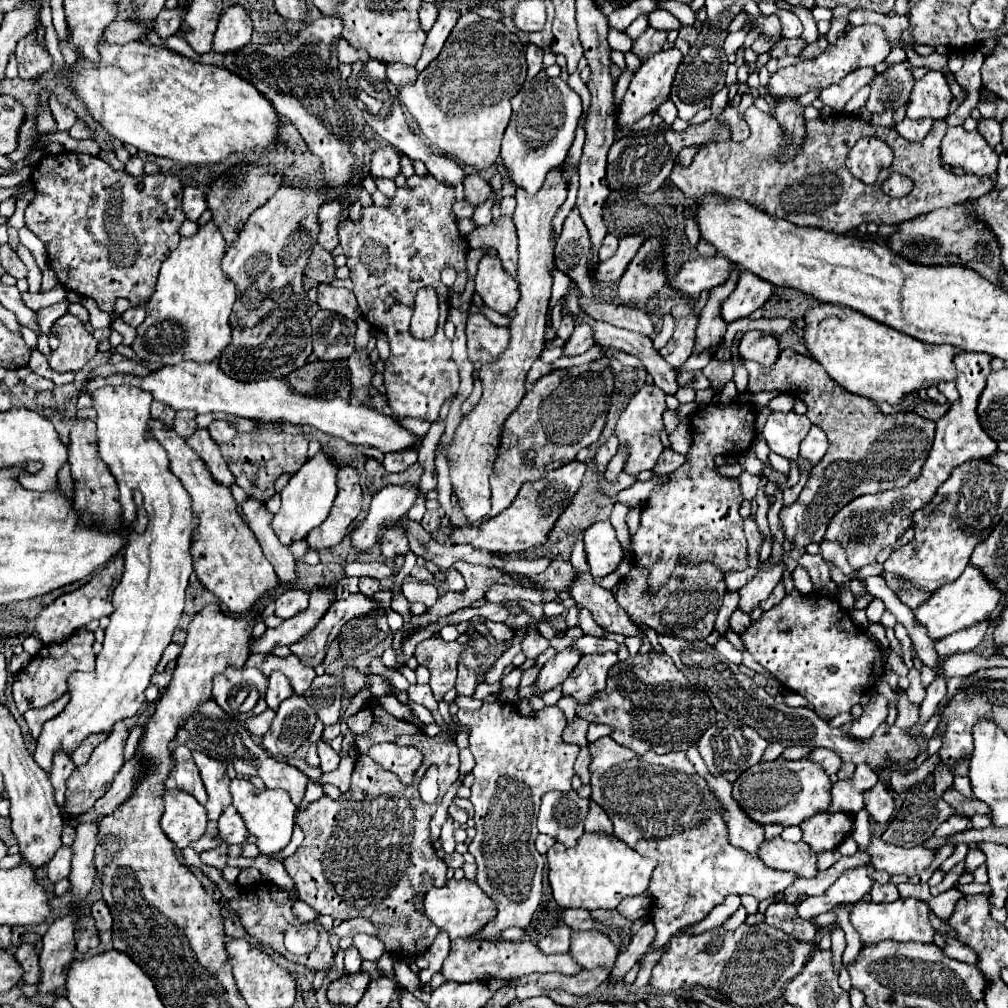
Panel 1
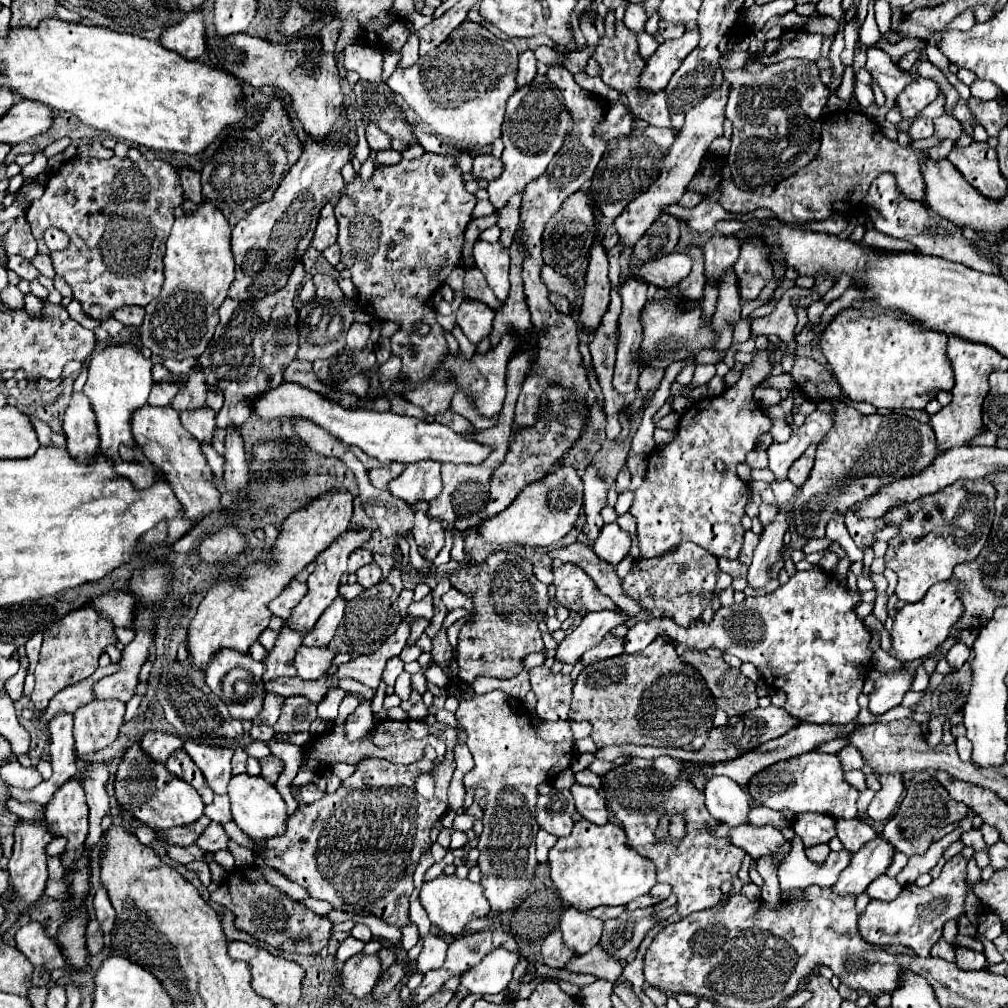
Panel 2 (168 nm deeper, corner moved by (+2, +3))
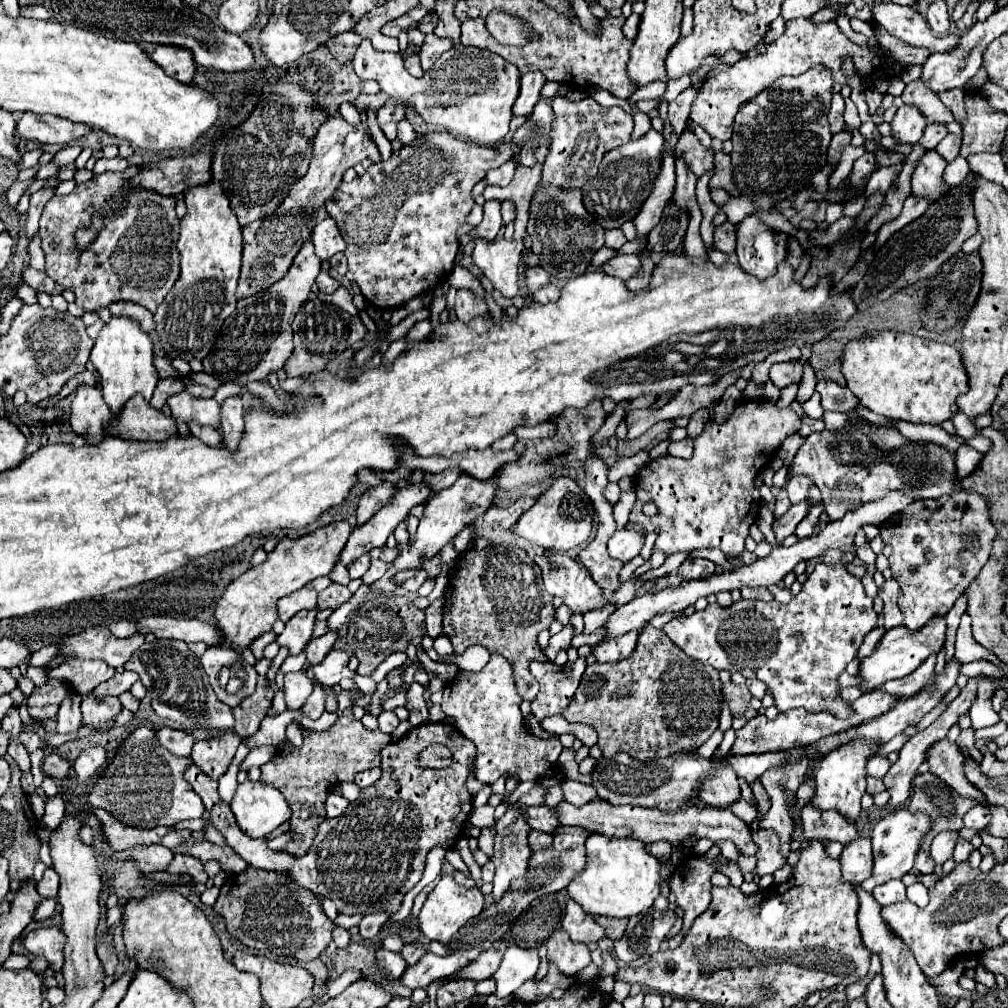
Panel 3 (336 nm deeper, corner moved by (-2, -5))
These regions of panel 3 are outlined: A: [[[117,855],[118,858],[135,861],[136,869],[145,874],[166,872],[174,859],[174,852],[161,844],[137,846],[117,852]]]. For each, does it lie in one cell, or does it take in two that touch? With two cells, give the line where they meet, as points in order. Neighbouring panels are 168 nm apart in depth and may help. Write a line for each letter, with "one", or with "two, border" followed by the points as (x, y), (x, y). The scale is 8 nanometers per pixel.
A: one

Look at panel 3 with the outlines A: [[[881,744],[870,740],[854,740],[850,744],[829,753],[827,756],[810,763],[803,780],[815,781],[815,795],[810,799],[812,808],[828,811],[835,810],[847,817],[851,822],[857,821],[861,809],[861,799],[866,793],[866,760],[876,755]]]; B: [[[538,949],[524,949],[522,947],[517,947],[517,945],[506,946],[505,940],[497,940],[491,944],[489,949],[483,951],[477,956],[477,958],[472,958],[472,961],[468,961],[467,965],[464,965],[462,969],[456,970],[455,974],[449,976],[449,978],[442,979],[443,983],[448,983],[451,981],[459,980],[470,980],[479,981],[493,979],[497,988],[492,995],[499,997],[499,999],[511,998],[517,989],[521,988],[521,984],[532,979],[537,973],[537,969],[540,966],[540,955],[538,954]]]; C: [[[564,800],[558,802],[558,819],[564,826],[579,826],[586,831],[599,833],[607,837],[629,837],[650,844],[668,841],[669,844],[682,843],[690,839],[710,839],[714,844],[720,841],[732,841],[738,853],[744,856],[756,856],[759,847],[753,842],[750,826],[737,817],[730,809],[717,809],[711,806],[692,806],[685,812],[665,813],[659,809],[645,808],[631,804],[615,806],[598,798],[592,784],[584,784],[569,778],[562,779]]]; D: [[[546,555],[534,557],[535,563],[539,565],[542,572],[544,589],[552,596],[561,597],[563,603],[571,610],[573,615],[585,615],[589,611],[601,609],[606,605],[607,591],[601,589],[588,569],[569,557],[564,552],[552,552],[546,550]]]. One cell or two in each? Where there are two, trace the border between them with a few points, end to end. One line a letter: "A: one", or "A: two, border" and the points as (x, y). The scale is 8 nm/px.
A: one
B: two, border (508, 946), (499, 962), (490, 978)
C: two, border (597, 798), (589, 803), (578, 806), (563, 800)
D: one

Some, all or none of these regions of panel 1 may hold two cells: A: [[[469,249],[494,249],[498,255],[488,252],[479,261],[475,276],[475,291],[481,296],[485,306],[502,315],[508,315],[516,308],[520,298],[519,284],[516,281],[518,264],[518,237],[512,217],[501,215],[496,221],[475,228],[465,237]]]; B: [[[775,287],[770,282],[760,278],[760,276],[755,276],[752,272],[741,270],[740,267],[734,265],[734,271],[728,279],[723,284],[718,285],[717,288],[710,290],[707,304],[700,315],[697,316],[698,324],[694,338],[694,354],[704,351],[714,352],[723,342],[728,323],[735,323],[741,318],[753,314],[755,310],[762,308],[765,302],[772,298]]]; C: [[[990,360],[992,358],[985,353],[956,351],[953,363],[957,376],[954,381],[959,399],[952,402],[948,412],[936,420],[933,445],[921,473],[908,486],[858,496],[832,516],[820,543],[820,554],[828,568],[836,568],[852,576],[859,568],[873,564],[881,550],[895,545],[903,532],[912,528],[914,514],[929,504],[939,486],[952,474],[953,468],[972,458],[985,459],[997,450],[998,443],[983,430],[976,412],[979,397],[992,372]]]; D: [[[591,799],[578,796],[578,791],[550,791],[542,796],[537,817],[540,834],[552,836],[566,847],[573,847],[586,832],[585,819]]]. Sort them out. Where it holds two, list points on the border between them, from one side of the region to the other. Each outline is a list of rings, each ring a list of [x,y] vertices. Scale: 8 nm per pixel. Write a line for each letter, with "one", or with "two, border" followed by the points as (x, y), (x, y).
A: two, border (498, 255), (502, 268), (515, 279)
B: two, border (741, 270), (733, 291), (720, 304), (720, 316), (728, 322)
C: two, border (822, 542), (834, 541), (838, 543), (844, 550), (848, 564), (854, 570)
D: one

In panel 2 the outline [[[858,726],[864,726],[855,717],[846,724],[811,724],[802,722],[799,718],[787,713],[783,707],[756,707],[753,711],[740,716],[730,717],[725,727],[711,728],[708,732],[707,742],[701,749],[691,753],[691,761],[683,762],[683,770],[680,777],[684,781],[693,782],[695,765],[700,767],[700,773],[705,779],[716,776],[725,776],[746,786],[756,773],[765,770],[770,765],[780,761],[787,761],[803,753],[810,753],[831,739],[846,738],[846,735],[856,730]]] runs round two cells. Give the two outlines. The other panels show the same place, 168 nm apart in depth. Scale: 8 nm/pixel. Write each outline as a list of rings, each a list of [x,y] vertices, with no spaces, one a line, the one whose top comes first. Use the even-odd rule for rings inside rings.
[[[756,707],[753,711],[740,716],[730,717],[725,727],[711,728],[708,732],[707,742],[701,749],[691,753],[691,761],[704,764],[718,764],[718,761],[730,761],[736,757],[742,757],[743,754],[759,748],[759,745],[766,744],[767,741],[775,740],[781,737],[784,733],[790,732],[802,721],[787,713],[783,707]]]
[[[855,717],[851,721],[847,721],[846,724],[811,724],[809,722],[802,722],[794,729],[790,729],[790,732],[784,733],[783,736],[777,737],[775,740],[767,741],[766,744],[759,745],[759,748],[752,749],[752,751],[743,754],[742,757],[736,757],[730,761],[718,761],[718,764],[704,764],[694,761],[683,762],[683,770],[680,777],[684,781],[693,782],[693,771],[695,771],[695,765],[700,767],[700,773],[705,779],[711,779],[716,776],[725,776],[739,783],[739,786],[746,786],[748,782],[756,773],[765,770],[770,765],[775,765],[780,761],[787,761],[792,757],[797,757],[803,753],[810,753],[821,745],[821,743],[827,743],[831,739],[846,738],[846,735],[852,733],[852,730],[856,730],[858,726],[864,726],[859,722],[859,718]]]

